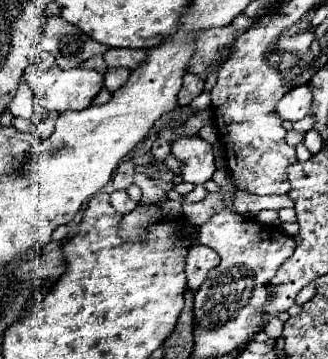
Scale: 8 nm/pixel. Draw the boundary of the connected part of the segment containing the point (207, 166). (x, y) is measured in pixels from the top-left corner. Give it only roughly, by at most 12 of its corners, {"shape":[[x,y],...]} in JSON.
{"shape":[[199,135],[175,139],[171,153],[201,185],[215,173],[211,143]]}

